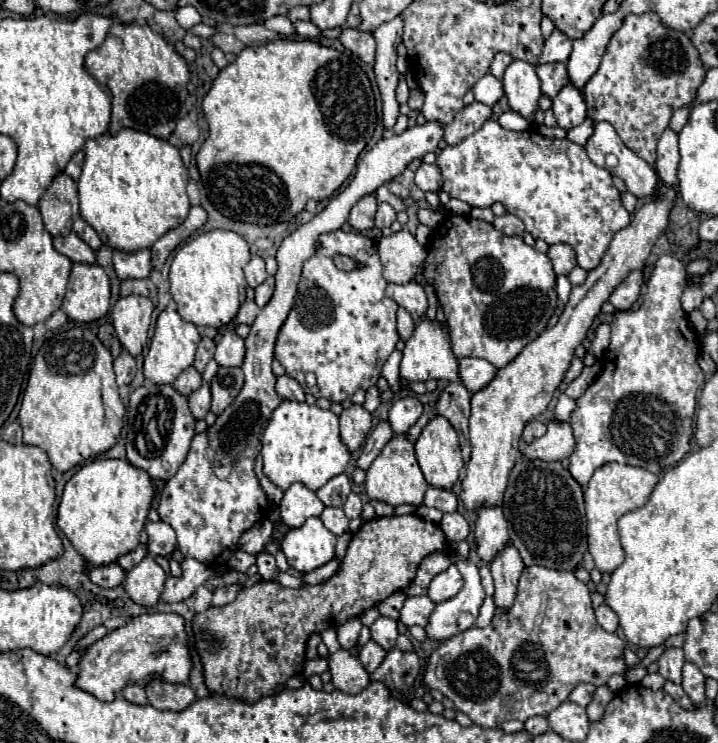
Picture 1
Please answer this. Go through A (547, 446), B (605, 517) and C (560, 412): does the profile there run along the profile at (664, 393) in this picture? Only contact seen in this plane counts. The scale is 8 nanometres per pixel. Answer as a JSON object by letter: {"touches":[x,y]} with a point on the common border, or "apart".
{"A":{"touches":[573,438]},"B":{"touches":[621,463]},"C":{"touches":[572,410]}}

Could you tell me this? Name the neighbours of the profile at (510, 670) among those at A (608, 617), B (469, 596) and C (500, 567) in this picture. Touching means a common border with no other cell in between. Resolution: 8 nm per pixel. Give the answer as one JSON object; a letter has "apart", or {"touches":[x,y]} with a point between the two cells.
{"A":{"touches":[600,624]},"B":{"touches":[456,634]},"C":{"touches":[516,591]}}

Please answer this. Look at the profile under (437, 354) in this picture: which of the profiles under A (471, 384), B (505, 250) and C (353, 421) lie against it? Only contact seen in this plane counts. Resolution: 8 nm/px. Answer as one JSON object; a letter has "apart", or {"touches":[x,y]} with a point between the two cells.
{"A":{"touches":[457,371]},"B":{"touches":[450,342]},"C":"apart"}

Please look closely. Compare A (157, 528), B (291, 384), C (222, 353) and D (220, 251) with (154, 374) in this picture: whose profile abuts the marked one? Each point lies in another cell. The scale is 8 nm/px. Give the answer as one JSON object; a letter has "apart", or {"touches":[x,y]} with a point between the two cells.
{"A":"apart","B":"apart","C":"apart","D":{"touches":[181,317]}}

